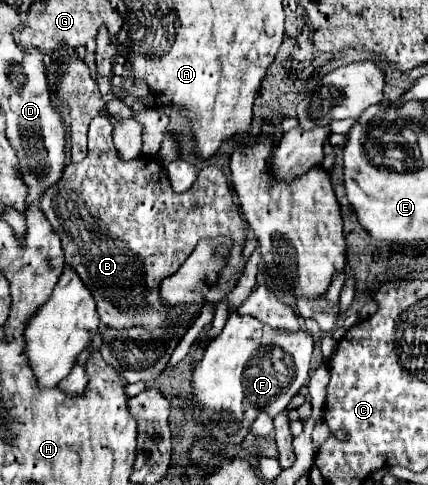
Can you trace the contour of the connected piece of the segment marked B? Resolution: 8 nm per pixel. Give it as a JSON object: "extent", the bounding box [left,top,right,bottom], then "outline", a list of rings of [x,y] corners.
{"extent":[40,116,248,332],"outline":[[[96,116],[90,122],[88,130],[88,156],[84,164],[68,164],[60,182],[48,188],[40,198],[40,208],[46,214],[52,228],[58,232],[62,240],[62,250],[66,264],[72,266],[82,282],[90,288],[100,322],[106,328],[128,330],[128,326],[144,326],[148,332],[156,328],[168,330],[168,314],[164,304],[160,302],[160,284],[164,278],[178,272],[182,262],[192,254],[194,246],[202,238],[218,238],[226,236],[232,240],[232,248],[226,254],[226,266],[218,274],[218,282],[208,288],[204,296],[206,302],[224,300],[244,274],[246,262],[242,258],[242,250],[248,242],[248,230],[240,216],[240,208],[234,200],[232,188],[228,184],[226,174],[220,166],[204,166],[198,174],[198,182],[192,190],[184,194],[176,194],[170,186],[166,168],[154,156],[138,156],[134,160],[122,160],[114,142],[112,142],[112,126],[108,118]]]}

